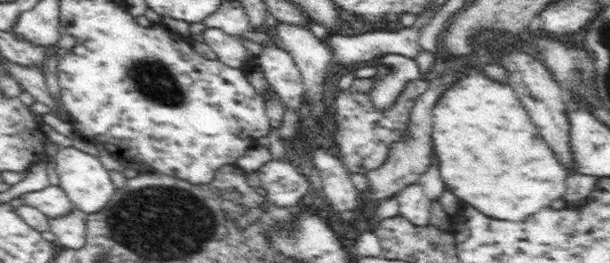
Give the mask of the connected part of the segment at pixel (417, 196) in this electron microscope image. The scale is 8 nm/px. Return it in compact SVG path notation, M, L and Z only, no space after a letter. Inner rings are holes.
M421 185L405 187L398 195L399 215L405 216L415 226L426 226L431 217L431 200L424 193Z

